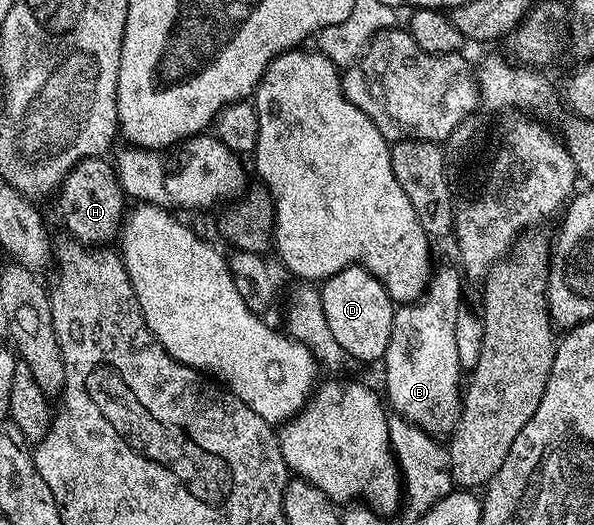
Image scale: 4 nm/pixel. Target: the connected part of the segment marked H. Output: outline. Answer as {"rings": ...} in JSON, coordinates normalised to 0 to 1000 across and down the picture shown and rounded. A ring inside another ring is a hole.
{"rings":[[[150,297],[128,316],[104,341],[103,358],[96,360],[98,404],[104,410],[104,427],[113,434],[116,448],[136,465],[146,469],[178,469],[187,463],[185,455],[200,448],[205,421],[215,402],[215,381],[205,358],[199,352],[199,331],[190,310],[185,312],[172,297]]]}

